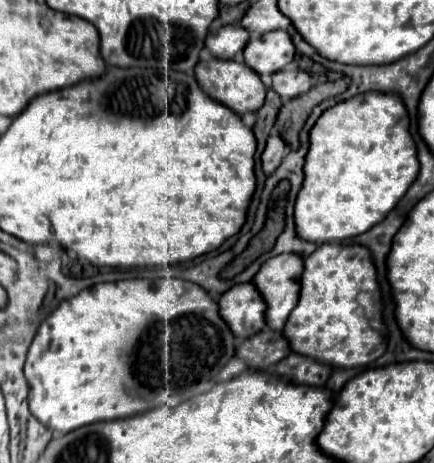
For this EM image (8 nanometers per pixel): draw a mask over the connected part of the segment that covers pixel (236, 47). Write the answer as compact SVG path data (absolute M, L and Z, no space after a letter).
M221 26L207 34L205 46L211 50L215 58L231 60L245 48L247 38L249 38L249 32L243 30L241 26Z

